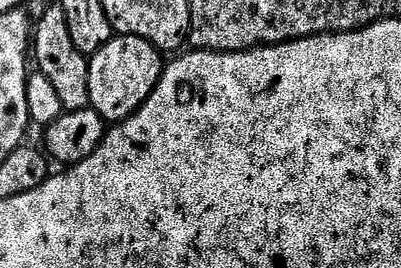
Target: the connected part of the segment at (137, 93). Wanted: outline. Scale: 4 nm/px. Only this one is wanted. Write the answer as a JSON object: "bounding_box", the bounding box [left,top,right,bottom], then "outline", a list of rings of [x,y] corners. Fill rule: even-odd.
{"bounding_box":[88,35,163,122],"outline":[[[114,35],[98,52],[88,57],[88,107],[97,111],[106,122],[126,120],[144,106],[157,83],[161,81],[161,59],[163,60],[162,53],[151,42],[138,36]]]}

